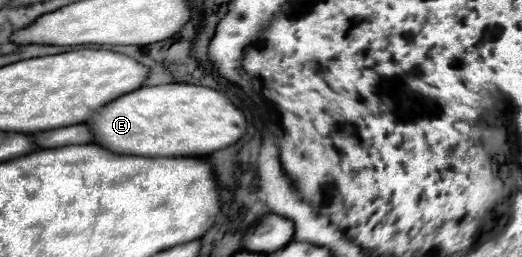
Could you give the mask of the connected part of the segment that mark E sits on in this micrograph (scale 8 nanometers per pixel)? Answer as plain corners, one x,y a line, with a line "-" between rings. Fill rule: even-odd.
190,83
140,87
102,107
88,123
96,143
114,153
144,157
212,155
214,151
234,145
246,133
246,117
228,95

